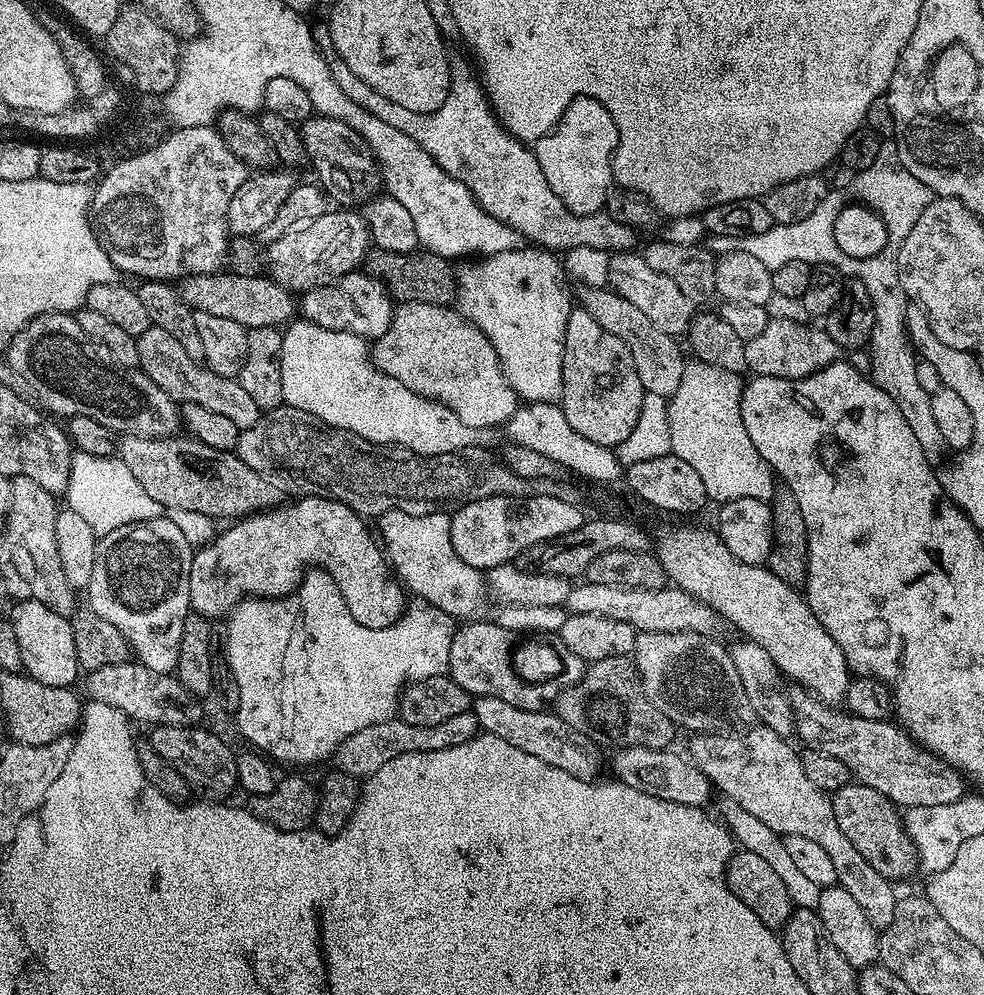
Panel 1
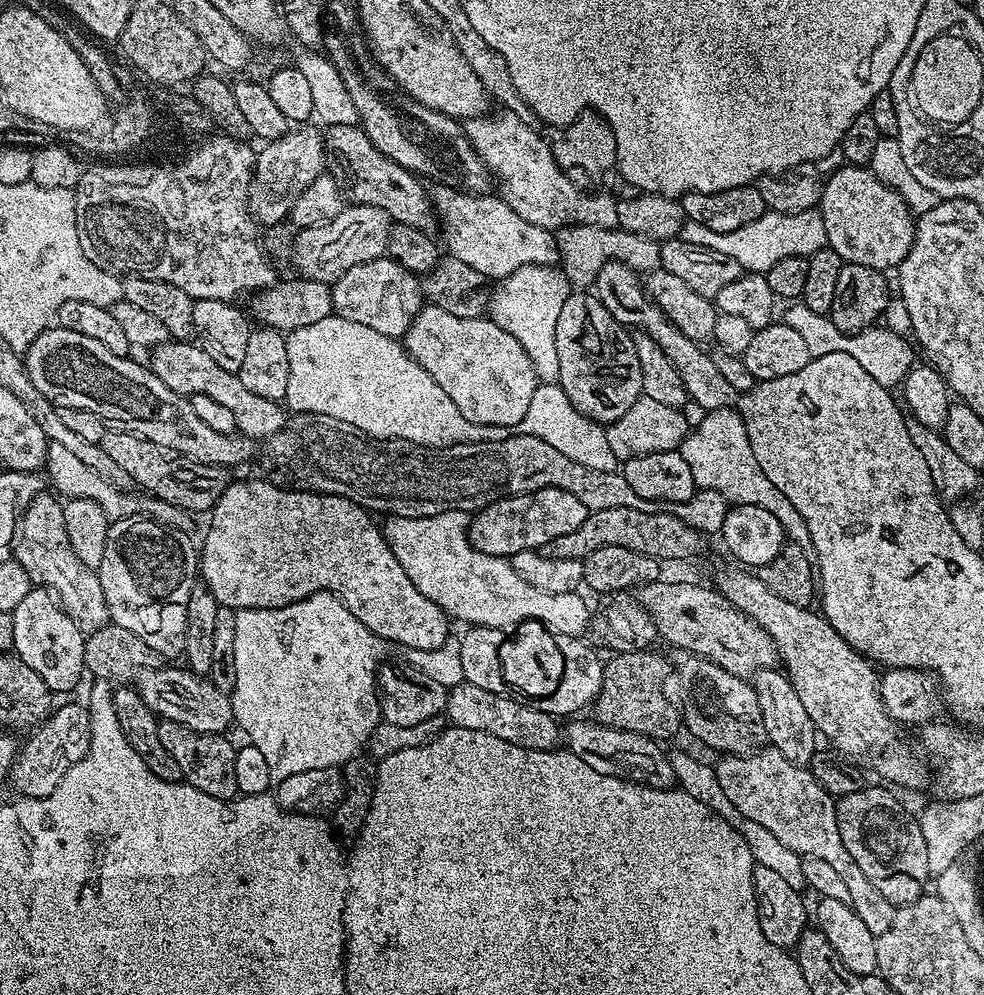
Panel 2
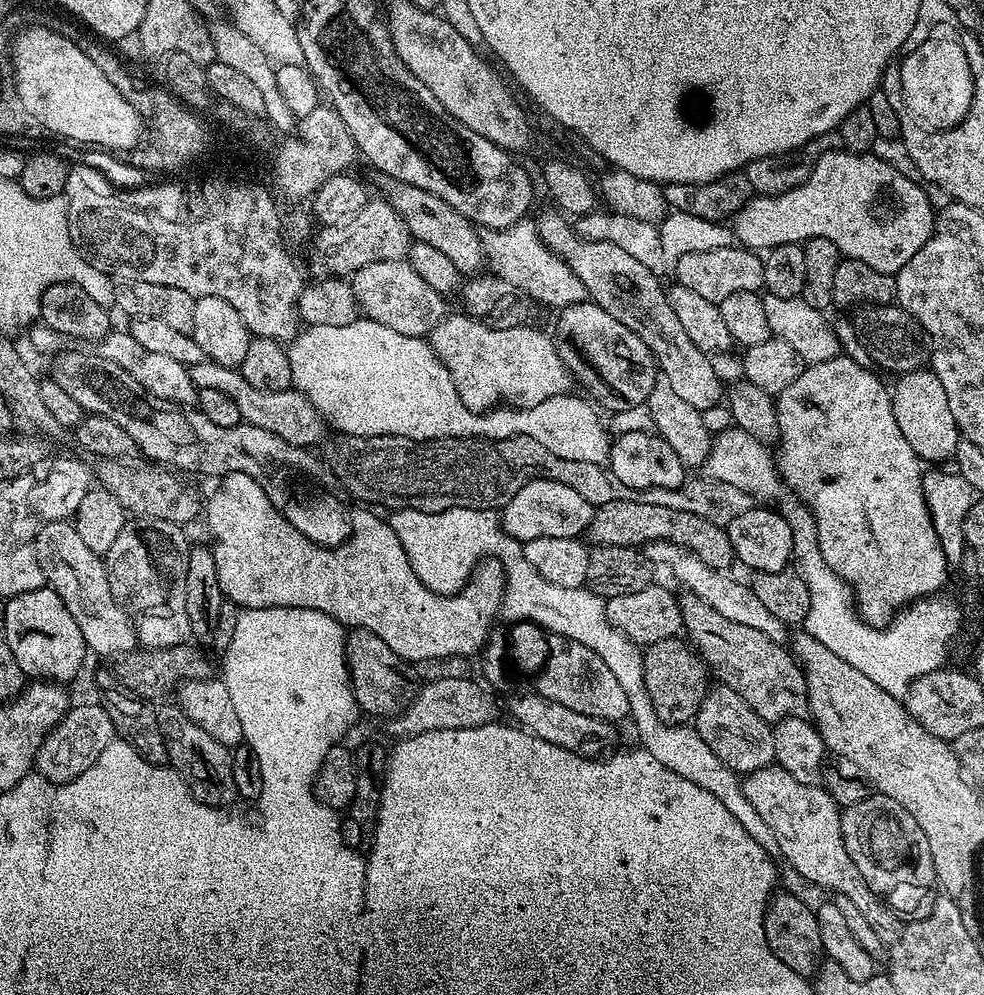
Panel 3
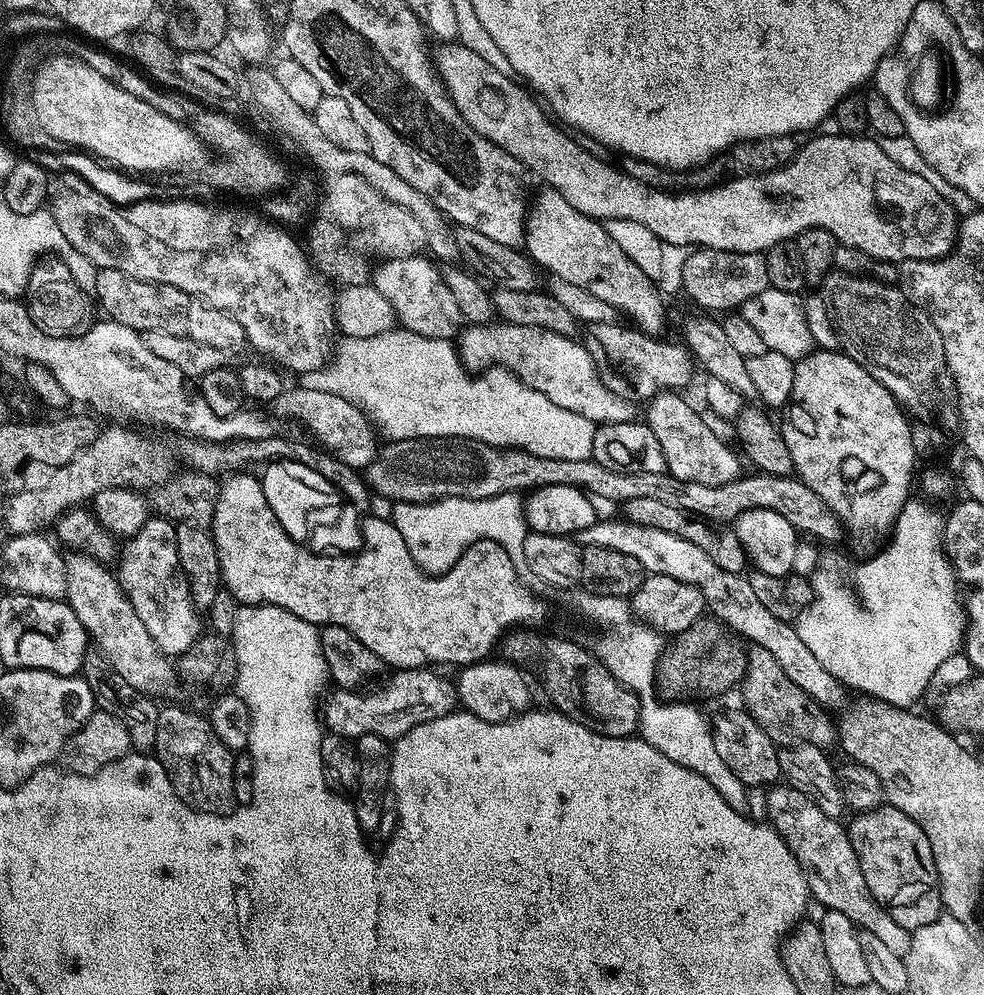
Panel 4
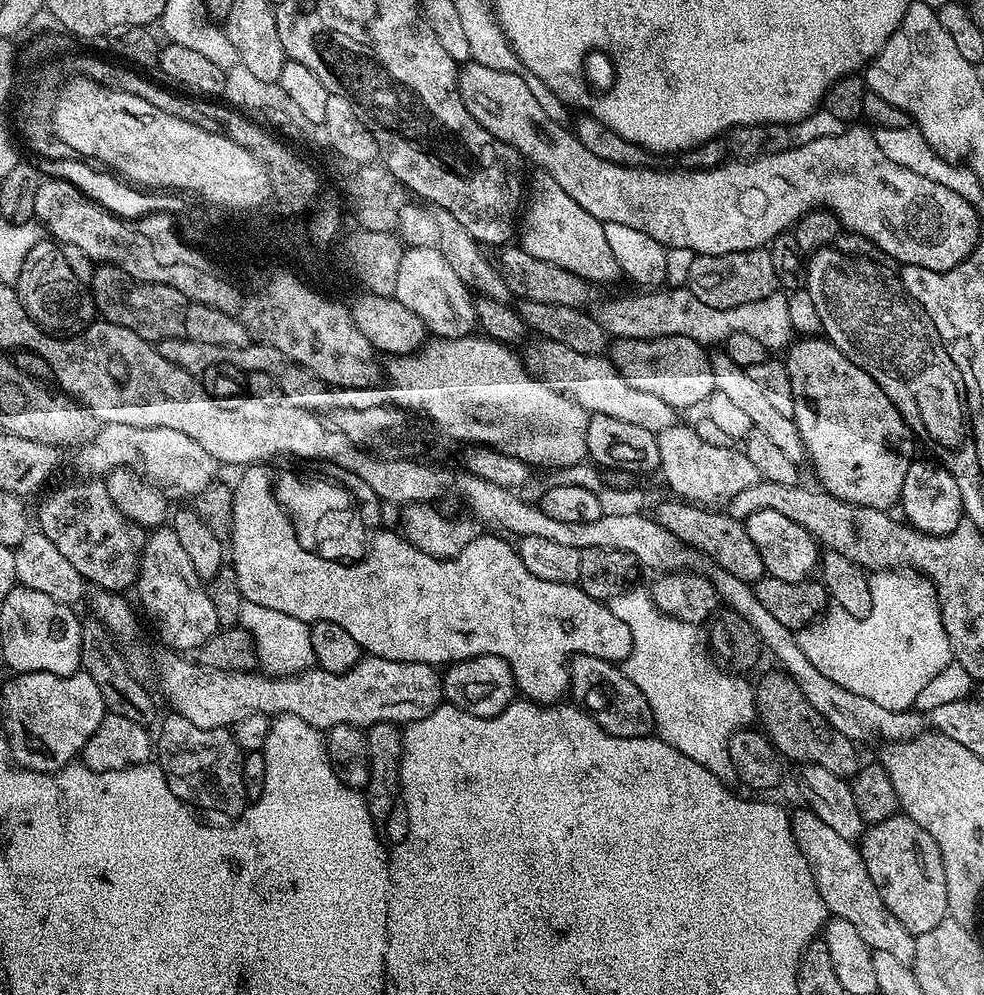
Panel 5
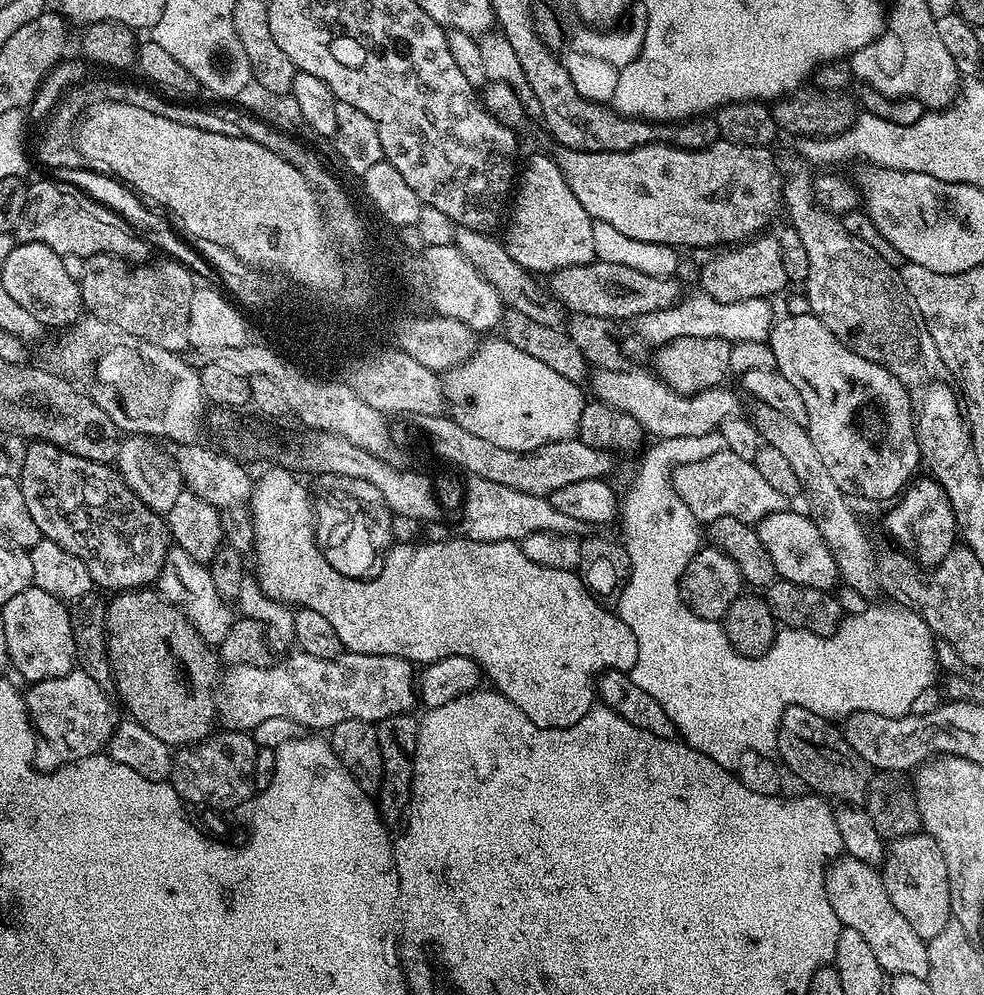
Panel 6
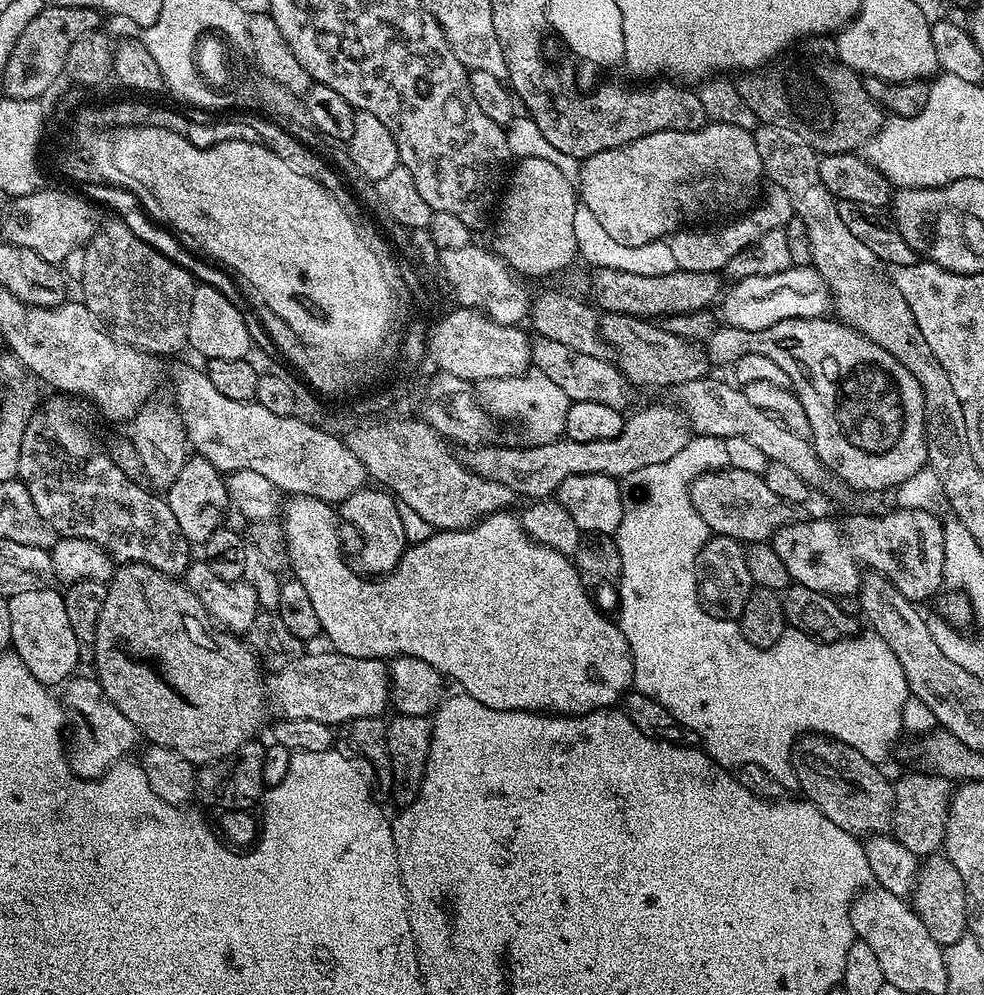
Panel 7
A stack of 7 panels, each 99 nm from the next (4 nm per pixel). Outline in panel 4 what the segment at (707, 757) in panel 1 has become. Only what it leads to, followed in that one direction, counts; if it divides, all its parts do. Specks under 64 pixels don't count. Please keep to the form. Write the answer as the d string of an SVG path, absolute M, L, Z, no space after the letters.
M776 786L768 796L768 816L776 833L790 846L794 858L808 879L811 895L827 910L838 910L838 914L846 914L857 929L869 932L878 937L886 947L899 956L910 950L911 931L898 922L884 905L878 903L874 894L870 894L870 886L866 886L866 878L862 878L862 866L858 866L858 858L854 854L854 846L850 846L850 838L845 825L837 817L828 816L819 803L807 792L791 786Z

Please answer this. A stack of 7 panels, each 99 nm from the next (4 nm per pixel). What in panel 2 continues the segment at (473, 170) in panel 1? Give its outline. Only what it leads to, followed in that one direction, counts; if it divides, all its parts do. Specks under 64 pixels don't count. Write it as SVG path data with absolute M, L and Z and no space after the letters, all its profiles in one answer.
M497 110L493 116L477 114L464 124L464 132L470 138L474 150L488 167L489 173L501 180L499 195L530 226L542 226L555 233L564 227L613 228L618 225L617 197L580 196L569 173L562 170L552 153L552 144L544 141L530 125L520 122L512 112Z

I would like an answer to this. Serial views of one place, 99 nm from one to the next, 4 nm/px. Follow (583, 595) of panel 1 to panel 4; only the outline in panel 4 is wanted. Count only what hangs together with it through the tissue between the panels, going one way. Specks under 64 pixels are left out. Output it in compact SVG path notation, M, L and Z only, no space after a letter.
M752 644L747 649L747 654L748 665L742 689L744 688L743 707L748 715L756 719L758 726L762 726L762 730L766 730L766 734L778 746L813 744L825 750L831 749L831 744L837 743L838 728L833 717L832 720L828 717L831 716L829 709L810 698L810 694L806 694L806 690L802 690L796 683L790 682L786 670L778 666L770 650Z

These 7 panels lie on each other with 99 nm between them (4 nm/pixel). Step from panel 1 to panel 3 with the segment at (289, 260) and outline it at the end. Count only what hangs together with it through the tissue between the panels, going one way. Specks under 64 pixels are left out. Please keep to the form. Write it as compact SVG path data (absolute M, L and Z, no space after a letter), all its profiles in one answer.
M369 199L365 208L358 210L350 218L337 224L323 225L315 233L314 247L320 260L329 268L336 278L348 278L352 273L362 270L362 266L370 266L370 262L390 262L403 260L414 241L404 225L404 219L388 205L387 199Z

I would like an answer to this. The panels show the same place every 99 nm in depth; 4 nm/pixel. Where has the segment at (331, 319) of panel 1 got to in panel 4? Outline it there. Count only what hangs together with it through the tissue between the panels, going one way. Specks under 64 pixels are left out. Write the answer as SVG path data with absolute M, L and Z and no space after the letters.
M424 254L386 260L375 265L370 282L376 287L378 294L382 294L386 302L390 302L399 327L426 338L452 340L462 328L458 302L454 294L450 294L450 286L446 286L441 269L436 269L431 262L433 263Z

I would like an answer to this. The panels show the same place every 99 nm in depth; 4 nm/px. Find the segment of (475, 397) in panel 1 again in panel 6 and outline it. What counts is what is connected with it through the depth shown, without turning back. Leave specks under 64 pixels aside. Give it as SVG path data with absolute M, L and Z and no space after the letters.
M631 368L626 371L602 371L597 369L590 378L593 397L622 410L638 422L647 435L655 439L672 439L686 436L700 436L717 431L728 420L740 415L740 402L726 386L696 392L692 397L684 396L666 386L663 380L653 373L646 374Z

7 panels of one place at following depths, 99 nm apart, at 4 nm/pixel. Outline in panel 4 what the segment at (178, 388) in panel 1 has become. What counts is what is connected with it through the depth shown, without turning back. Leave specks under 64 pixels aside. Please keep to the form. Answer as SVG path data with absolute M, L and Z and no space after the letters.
M288 386L277 400L271 401L270 408L273 408L282 419L293 420L294 423L301 424L323 451L335 456L346 466L364 470L376 457L378 433L373 428L371 420L358 406L354 406L351 400L338 398L338 394L326 394L326 390Z

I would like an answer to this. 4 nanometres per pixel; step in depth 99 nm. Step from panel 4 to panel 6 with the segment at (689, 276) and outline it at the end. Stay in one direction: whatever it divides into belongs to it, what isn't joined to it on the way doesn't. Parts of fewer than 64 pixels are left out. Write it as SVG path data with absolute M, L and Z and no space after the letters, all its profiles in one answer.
M760 234L747 242L737 243L735 246L722 250L718 256L713 255L705 264L699 265L700 272L699 291L706 293L710 298L718 302L742 302L743 299L775 298L784 287L789 287L790 282L786 278L786 269L782 267L782 250L778 247L776 236Z

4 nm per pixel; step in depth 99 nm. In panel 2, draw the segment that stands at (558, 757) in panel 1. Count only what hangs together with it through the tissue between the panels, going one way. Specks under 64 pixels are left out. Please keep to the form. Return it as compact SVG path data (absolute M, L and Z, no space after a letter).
M463 682L451 685L446 720L449 725L457 728L482 730L482 734L494 734L494 738L514 742L514 746L530 750L551 752L562 740L562 728L557 717L538 710L533 704L515 695L490 694L490 690L482 690L478 686Z

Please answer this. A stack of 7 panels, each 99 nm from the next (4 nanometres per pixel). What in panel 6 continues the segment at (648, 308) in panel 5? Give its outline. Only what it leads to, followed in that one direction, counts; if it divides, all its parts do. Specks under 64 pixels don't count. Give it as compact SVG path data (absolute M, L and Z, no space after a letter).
M697 291L696 296L685 295L679 304L666 310L654 310L654 314L642 314L634 321L635 335L641 341L659 346L669 344L678 338L722 338L729 342L766 342L774 327L773 304L767 297L743 299L742 302L718 302L706 293Z

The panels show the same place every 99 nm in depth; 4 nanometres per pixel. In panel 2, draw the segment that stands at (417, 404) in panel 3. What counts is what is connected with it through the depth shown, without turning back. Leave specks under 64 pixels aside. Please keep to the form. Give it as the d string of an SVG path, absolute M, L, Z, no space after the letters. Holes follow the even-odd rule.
M546 264L522 266L491 289L486 312L498 327L506 330L506 334L512 334L514 338L518 338L518 342L522 342L522 350L526 350L537 377L541 381L552 380L552 384L537 383L530 410L526 410L523 431L542 438L542 442L554 446L554 450L566 454L566 458L590 470L615 472L618 461L607 445L605 425L586 418L586 414L576 409L574 402L566 398L559 383L556 383L560 378L560 367L554 330L558 330L558 317L569 291L569 282L559 267ZM333 314L322 318L322 322L313 322L310 326L302 326L302 330L287 333L287 338L290 383L286 386L286 404L289 409L293 408L293 413L330 414L330 418L350 422L350 426L365 436L379 436L381 440L405 440L427 448L449 448L455 444L504 440L510 434L509 429L502 426L475 424L462 418L450 394L446 394L446 390L442 390L442 386L438 386L438 382L434 382L434 378L426 374L426 370L422 370L414 358L408 356L399 339L378 334L378 330L362 326L362 322L350 322L350 318Z

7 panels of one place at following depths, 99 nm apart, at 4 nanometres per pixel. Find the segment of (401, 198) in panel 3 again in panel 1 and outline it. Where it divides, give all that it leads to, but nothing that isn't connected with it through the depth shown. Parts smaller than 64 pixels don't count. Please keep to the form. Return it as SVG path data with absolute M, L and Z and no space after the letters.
M315 114L303 121L299 129L310 165L316 171L315 179L331 199L333 196L340 203L337 205L360 206L381 191L380 167L358 130L350 130L350 126L338 118Z

